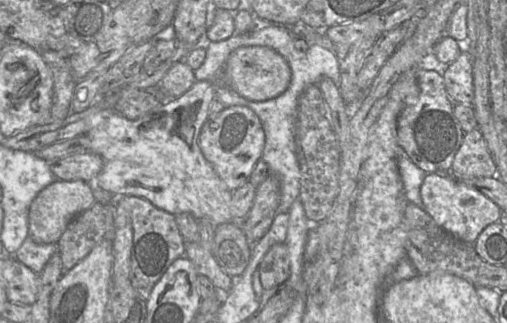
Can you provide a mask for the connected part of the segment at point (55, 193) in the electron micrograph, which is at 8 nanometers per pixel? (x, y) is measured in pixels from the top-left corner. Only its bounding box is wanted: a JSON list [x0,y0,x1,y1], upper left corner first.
[29,180,96,244]

